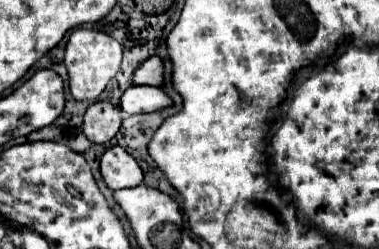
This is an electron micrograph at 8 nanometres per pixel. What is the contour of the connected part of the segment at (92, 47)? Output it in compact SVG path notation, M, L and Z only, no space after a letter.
M74 29L66 43L66 53L64 53L64 65L66 65L68 77L70 77L72 97L76 101L88 101L88 103L98 101L98 97L106 89L108 81L118 73L120 63L122 63L122 45L114 37L110 37L102 31Z

